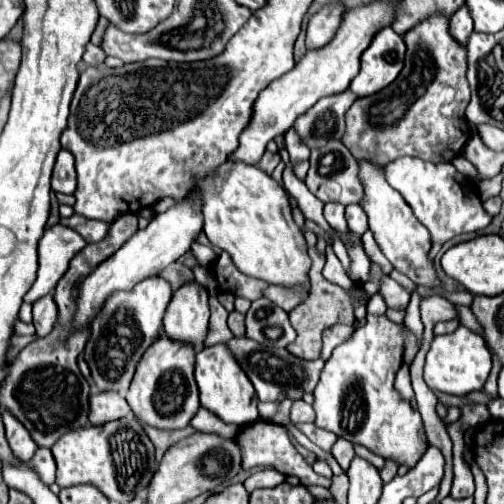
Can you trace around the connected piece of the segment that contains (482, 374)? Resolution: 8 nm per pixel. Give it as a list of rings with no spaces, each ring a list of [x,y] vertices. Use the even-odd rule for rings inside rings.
[[[461,324],[453,334],[443,334],[433,338],[425,358],[423,376],[429,388],[455,396],[465,396],[469,392],[483,390],[489,370],[491,370],[491,354],[485,346],[485,340]]]

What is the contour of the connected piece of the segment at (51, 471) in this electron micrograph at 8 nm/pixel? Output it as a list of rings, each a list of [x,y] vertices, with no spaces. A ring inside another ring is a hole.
[[[37,448],[35,456],[27,462],[27,466],[31,466],[37,472],[43,484],[51,486],[55,482],[55,460],[49,448]]]

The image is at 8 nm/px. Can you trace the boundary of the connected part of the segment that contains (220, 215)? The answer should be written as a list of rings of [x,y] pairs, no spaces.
[[[225,162],[215,172],[209,172],[207,178],[197,182],[203,196],[203,218],[205,218],[205,234],[209,242],[221,250],[225,250],[233,264],[247,276],[259,278],[267,284],[295,288],[303,286],[309,290],[309,268],[311,258],[307,256],[307,244],[303,238],[303,230],[295,224],[289,204],[289,194],[263,170],[257,166],[249,166],[243,162]]]

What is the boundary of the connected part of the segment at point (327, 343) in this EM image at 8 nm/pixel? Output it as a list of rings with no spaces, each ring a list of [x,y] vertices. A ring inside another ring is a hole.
[[[333,324],[331,328],[325,330],[323,334],[323,354],[321,358],[327,360],[333,352],[333,348],[337,348],[341,342],[345,342],[351,334],[353,334],[355,326],[347,326],[347,324]]]

